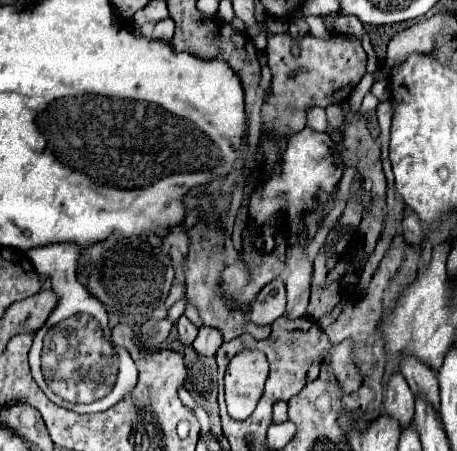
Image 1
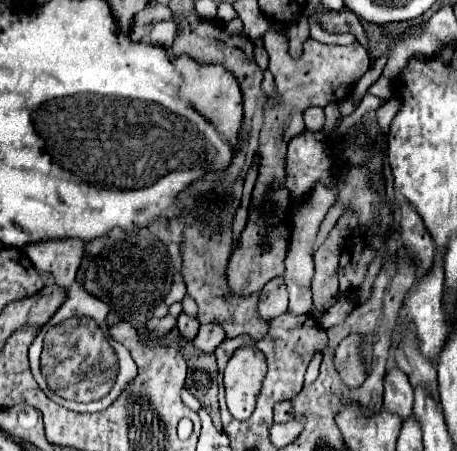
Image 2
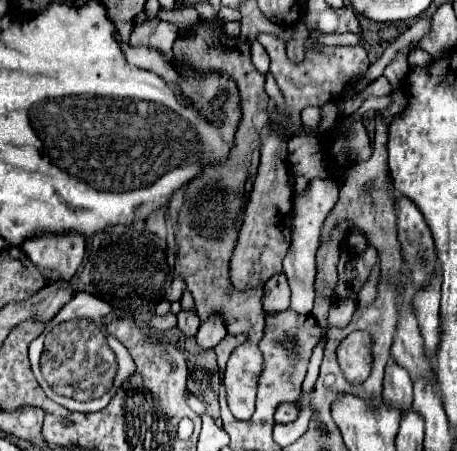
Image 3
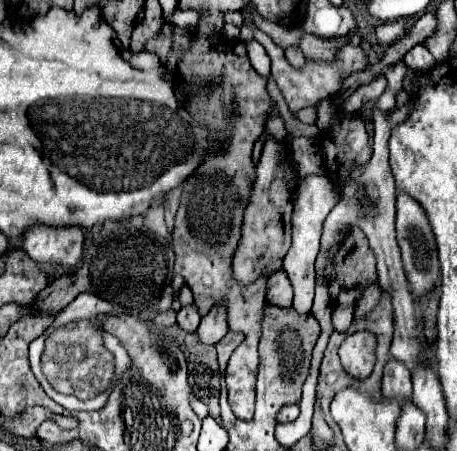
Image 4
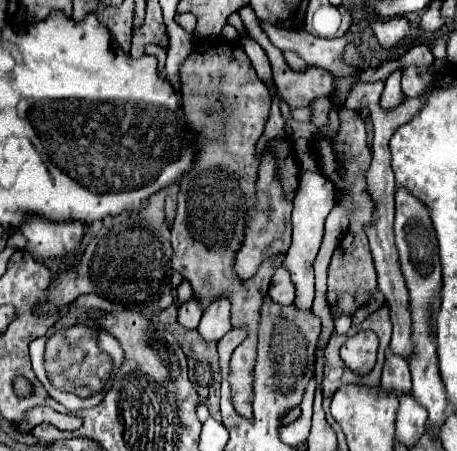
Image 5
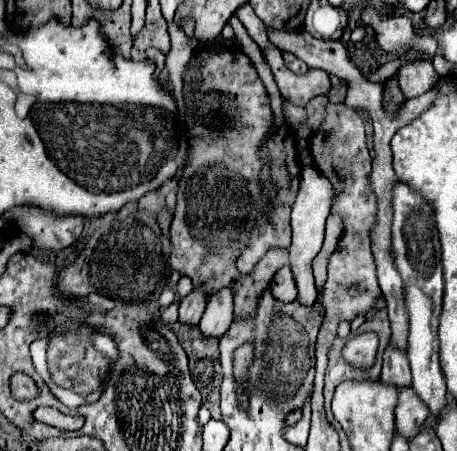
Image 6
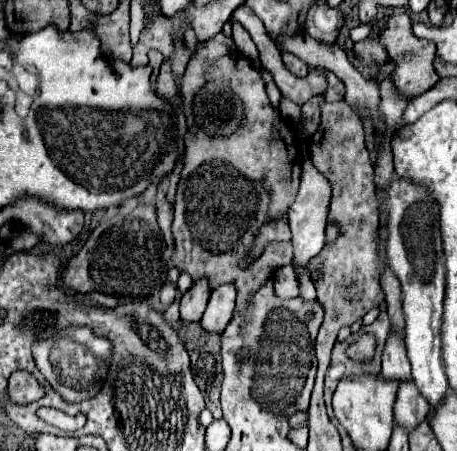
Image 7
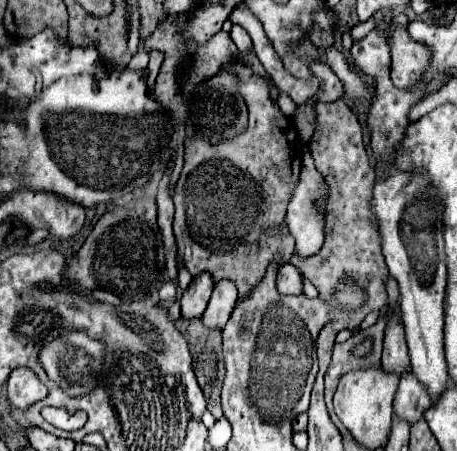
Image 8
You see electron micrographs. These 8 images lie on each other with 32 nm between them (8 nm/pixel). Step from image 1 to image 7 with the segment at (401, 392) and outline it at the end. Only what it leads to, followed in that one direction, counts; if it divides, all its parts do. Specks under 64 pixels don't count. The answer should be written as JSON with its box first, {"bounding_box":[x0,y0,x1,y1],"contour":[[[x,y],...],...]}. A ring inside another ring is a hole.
{"bounding_box":[382,330,410,382],"contour":[[[390,330],[382,352],[382,376],[396,378],[398,382],[410,378],[410,360],[406,356],[406,346],[396,330]]]}

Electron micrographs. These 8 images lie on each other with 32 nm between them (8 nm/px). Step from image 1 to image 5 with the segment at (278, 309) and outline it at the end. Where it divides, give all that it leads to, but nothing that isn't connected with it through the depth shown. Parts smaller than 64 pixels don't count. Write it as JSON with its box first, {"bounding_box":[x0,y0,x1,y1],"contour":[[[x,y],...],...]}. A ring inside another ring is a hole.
{"bounding_box":[268,266,296,304],"contour":[[[280,266],[274,276],[272,276],[272,284],[268,294],[272,296],[272,300],[276,300],[278,304],[292,304],[296,298],[296,290],[294,284],[290,280],[290,272],[286,266]]]}

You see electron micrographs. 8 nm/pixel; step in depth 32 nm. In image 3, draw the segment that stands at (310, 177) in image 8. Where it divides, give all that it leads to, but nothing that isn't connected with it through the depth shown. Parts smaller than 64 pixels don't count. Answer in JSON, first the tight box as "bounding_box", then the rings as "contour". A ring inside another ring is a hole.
{"bounding_box":[284,178,338,314],"contour":[[[312,178],[306,188],[294,194],[292,210],[292,246],[284,258],[284,274],[292,290],[290,310],[298,314],[310,314],[314,302],[314,278],[316,278],[316,252],[320,246],[320,230],[328,212],[338,202],[338,184],[330,178]]]}

